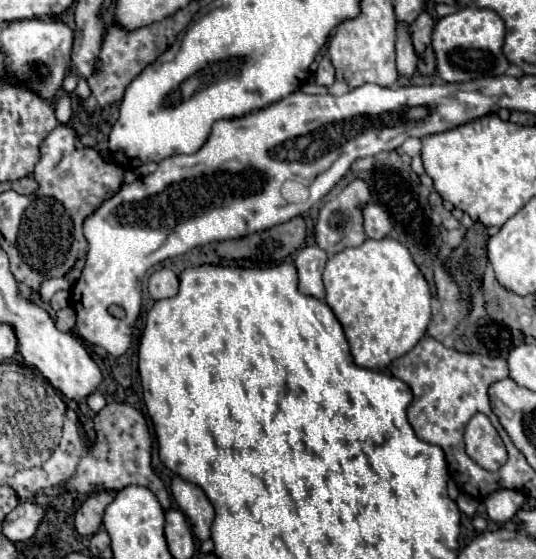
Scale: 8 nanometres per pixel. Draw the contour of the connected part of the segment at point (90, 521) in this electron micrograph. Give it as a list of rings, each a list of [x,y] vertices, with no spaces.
[[[110,493],[90,495],[76,511],[76,531],[80,535],[94,535],[102,527],[102,515],[114,497]]]

